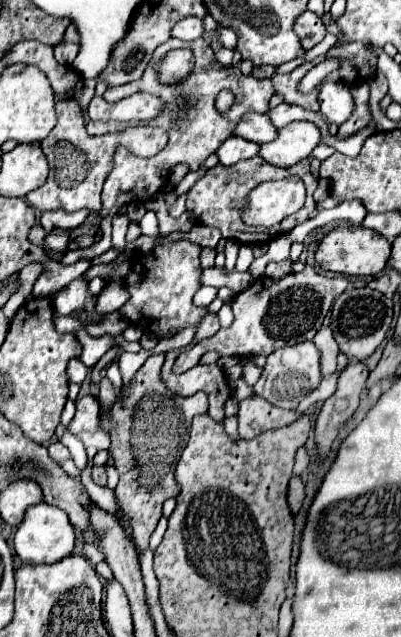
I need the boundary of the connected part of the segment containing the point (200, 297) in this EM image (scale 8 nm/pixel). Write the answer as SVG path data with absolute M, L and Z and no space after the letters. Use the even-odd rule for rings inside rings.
M202 286L194 295L193 303L197 306L208 306L216 297L218 288Z

